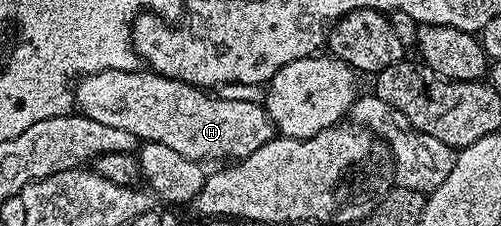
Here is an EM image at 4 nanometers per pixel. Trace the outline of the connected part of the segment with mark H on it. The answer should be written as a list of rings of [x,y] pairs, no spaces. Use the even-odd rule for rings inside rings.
[[[108,69],[95,75],[84,75],[77,80],[73,92],[77,110],[92,121],[100,121],[100,125],[112,125],[112,129],[124,129],[146,143],[168,145],[168,149],[189,159],[237,161],[256,153],[260,145],[264,145],[276,135],[274,123],[268,117],[262,103],[224,99],[209,90],[193,87],[190,83],[160,75],[149,69],[136,71]]]

